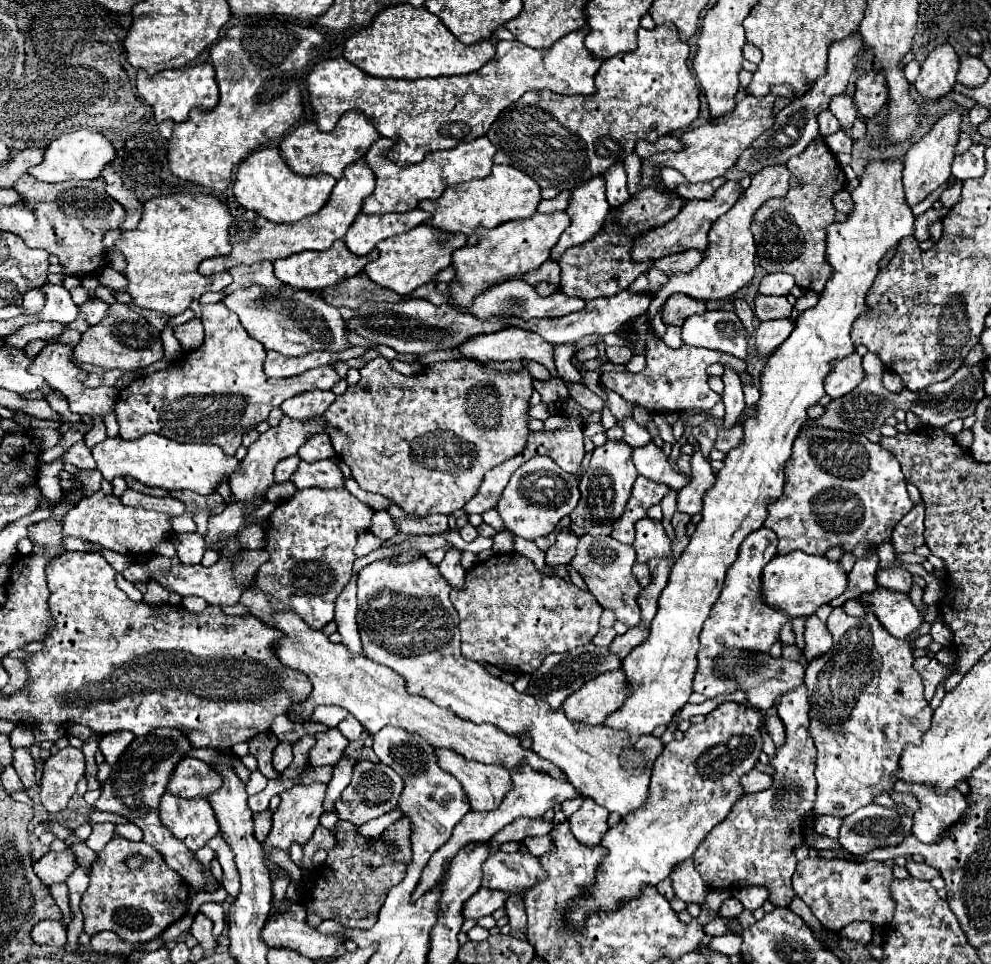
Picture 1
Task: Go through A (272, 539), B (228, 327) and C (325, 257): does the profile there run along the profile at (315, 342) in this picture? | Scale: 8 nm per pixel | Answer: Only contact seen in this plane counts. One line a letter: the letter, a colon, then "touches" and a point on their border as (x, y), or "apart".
A: apart
B: touches (243, 326)
C: touches (299, 288)

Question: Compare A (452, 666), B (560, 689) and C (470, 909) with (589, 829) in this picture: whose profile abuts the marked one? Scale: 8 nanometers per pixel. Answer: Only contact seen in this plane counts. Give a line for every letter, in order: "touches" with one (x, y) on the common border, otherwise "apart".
A: touches (596, 803)
B: apart
C: apart

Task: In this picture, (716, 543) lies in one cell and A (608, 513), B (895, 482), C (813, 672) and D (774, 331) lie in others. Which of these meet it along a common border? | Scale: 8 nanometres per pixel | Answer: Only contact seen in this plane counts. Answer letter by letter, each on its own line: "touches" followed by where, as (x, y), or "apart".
A: apart
B: touches (783, 478)
C: apart
D: touches (784, 340)

